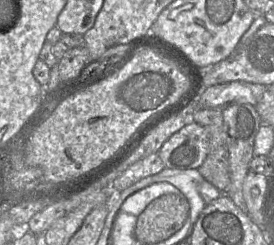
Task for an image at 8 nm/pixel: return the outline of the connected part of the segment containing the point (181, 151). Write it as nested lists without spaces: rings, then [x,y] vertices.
[[[194,121],[170,136],[158,153],[165,167],[186,170],[199,169],[208,152],[208,132]]]

